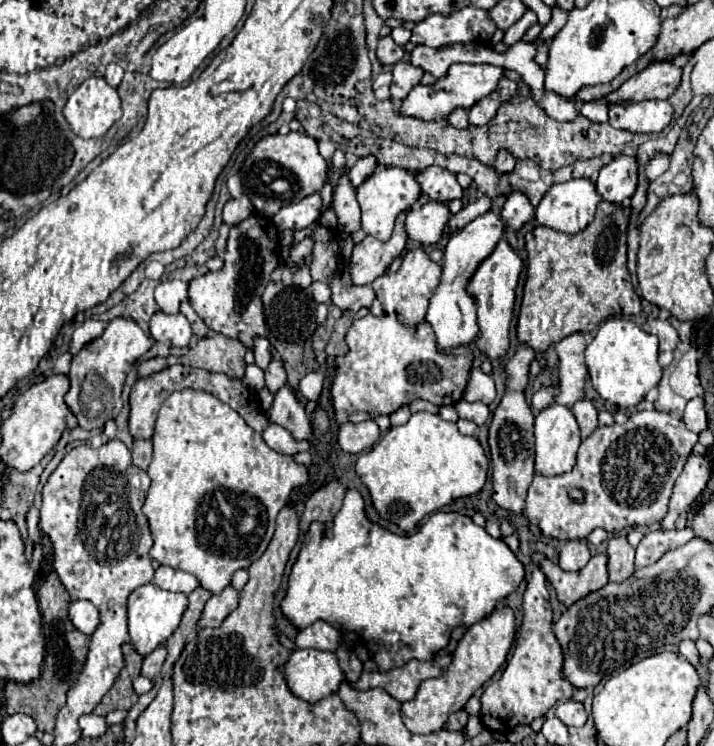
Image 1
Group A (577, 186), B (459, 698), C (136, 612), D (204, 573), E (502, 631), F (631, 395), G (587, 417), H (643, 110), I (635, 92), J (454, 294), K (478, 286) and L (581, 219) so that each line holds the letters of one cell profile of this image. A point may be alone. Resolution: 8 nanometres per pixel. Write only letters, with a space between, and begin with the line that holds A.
A L
B E
C
D
F
G
H
I
J
K

